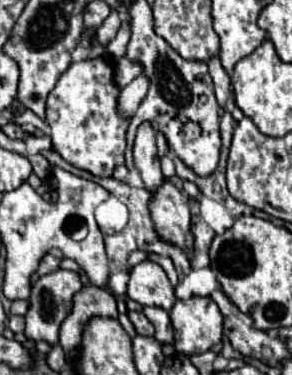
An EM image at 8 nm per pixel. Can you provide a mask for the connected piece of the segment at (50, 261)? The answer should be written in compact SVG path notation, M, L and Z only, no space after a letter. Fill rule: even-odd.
M45 254L43 258L41 258L41 264L39 264L39 268L37 268L37 276L43 276L43 274L51 274L51 272L55 272L55 270L59 270L59 264L61 264L61 256L55 256L55 254Z

